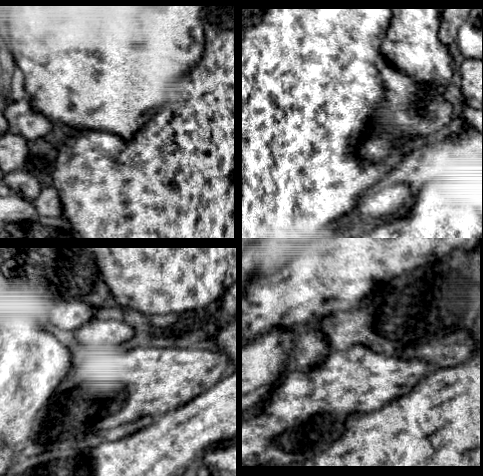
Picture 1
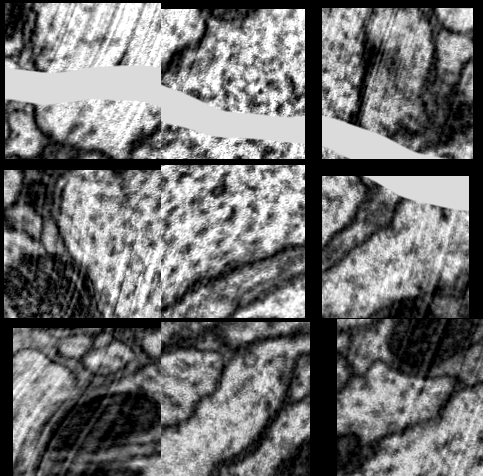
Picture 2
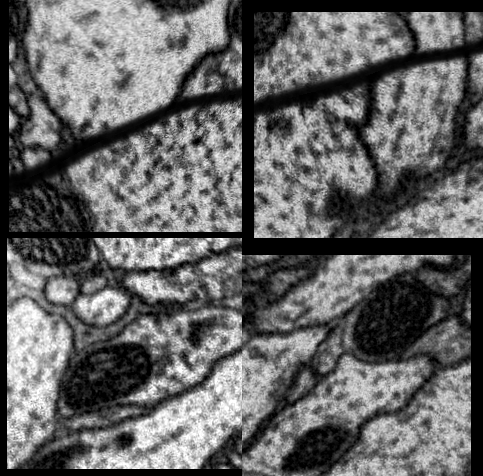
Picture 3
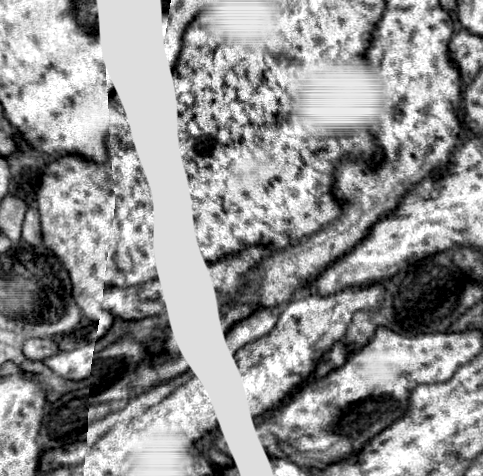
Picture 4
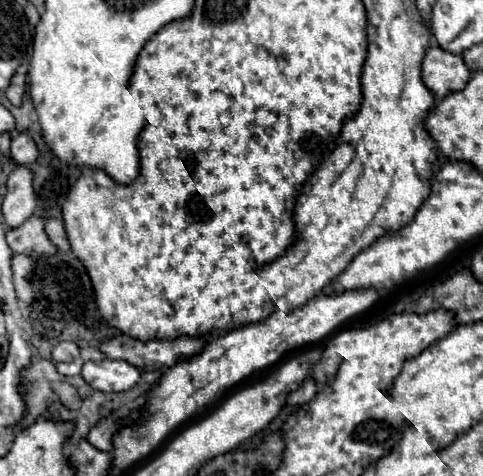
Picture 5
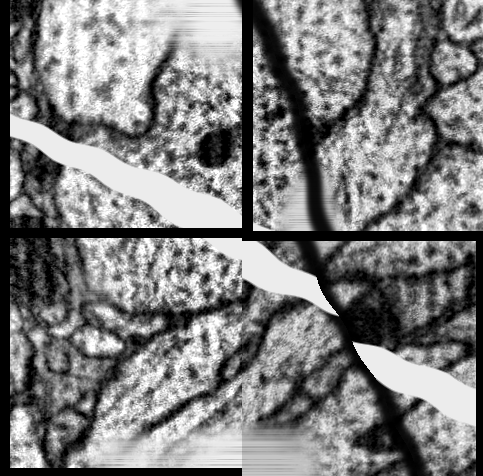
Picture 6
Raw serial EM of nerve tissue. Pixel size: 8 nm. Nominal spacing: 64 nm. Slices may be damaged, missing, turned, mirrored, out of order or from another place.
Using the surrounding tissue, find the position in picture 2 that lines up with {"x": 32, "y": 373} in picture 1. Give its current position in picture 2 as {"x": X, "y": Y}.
{"x": 42, "y": 392}

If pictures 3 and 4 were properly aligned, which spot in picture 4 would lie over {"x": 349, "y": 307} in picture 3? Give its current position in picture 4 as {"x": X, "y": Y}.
{"x": 386, "y": 279}

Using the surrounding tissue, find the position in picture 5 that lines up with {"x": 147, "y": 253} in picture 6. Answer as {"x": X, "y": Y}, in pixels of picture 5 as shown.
{"x": 155, "y": 283}

